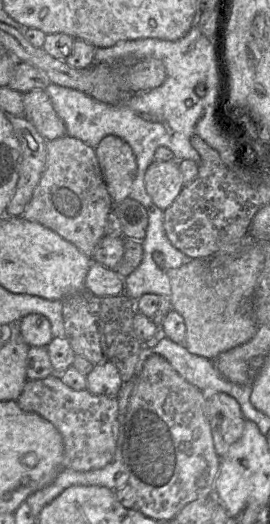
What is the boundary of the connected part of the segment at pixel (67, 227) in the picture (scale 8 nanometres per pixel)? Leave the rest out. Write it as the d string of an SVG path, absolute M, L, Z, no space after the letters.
M68 135L47 141L46 148L45 169L21 217L55 231L82 253L92 257L98 242L106 235L107 217L113 208L95 150L80 139Z

